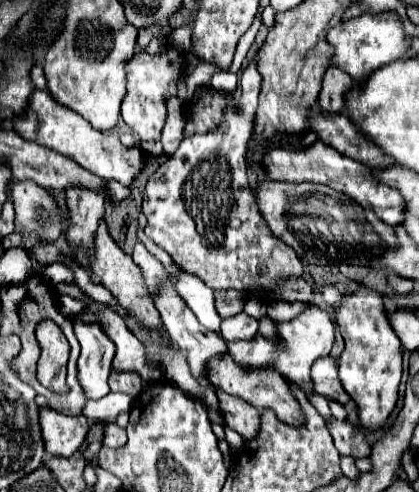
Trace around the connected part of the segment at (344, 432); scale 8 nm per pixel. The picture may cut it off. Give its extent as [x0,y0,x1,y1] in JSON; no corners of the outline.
[327,415,371,457]

